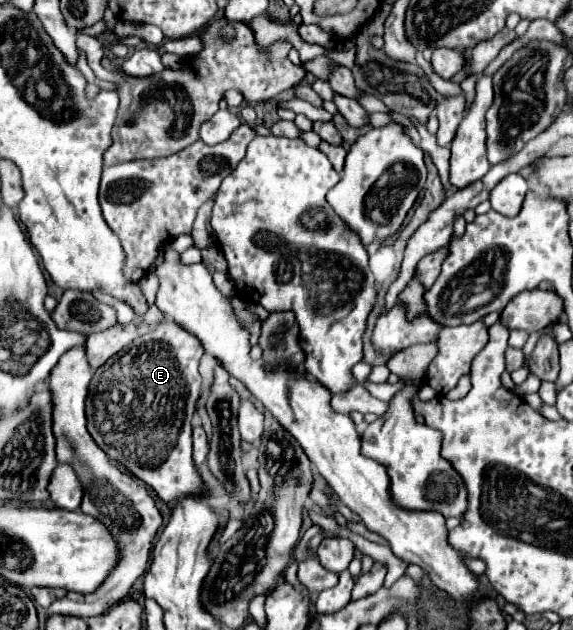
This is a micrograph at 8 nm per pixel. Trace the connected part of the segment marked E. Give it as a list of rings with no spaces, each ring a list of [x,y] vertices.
[[[161,321],[155,331],[141,335],[131,347],[113,355],[101,365],[89,385],[87,395],[87,431],[93,441],[107,453],[109,459],[125,465],[133,475],[151,485],[165,501],[177,501],[185,495],[201,495],[203,481],[191,459],[191,417],[201,393],[199,359],[201,343],[191,333],[185,333],[173,321]]]

